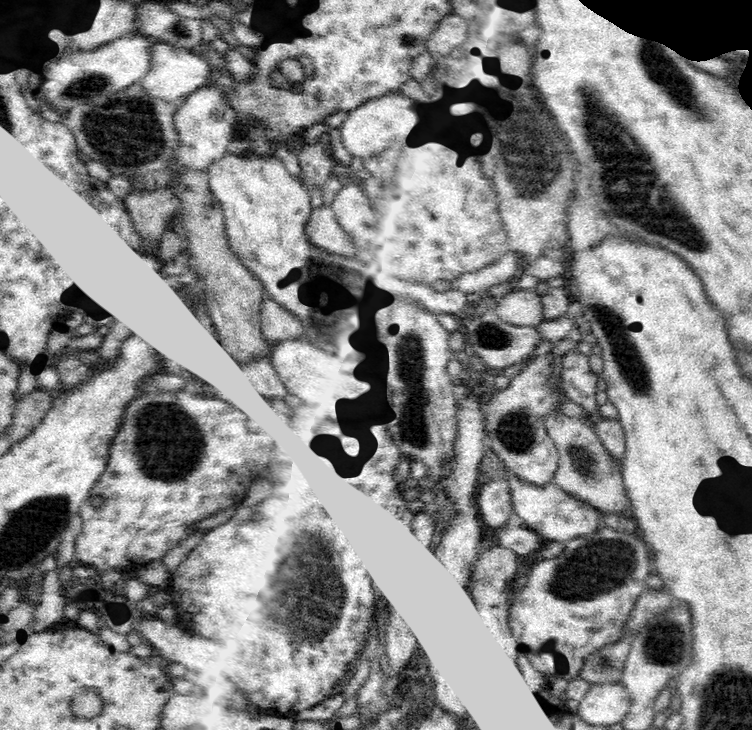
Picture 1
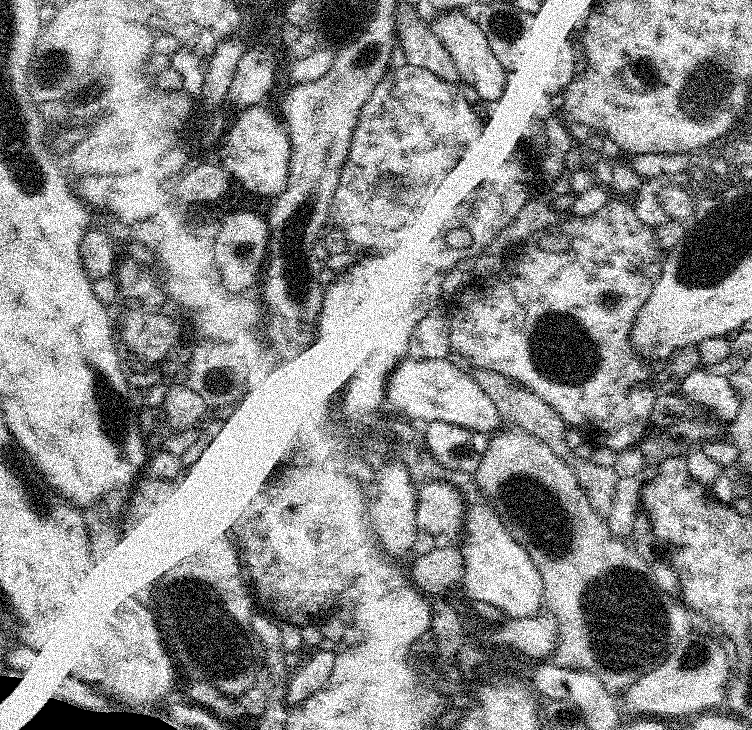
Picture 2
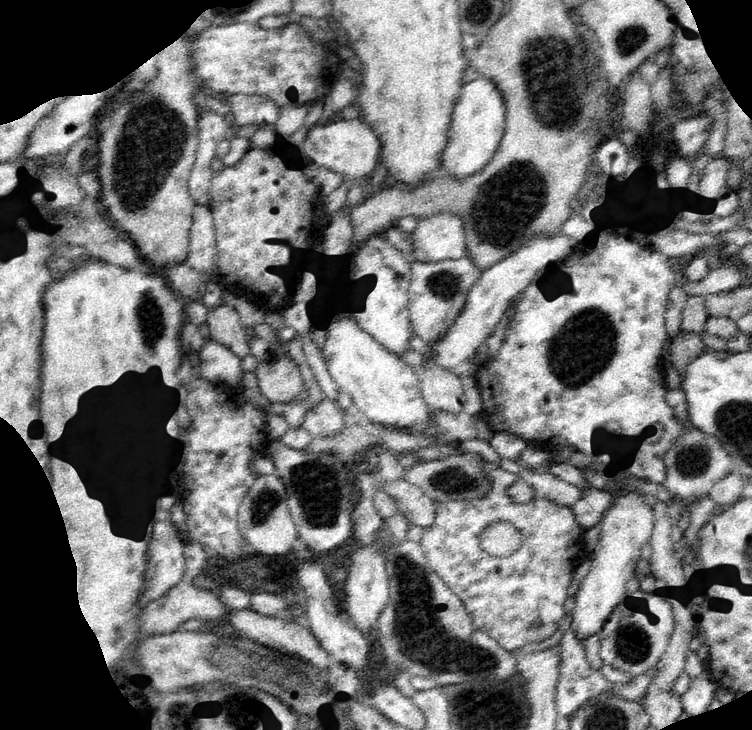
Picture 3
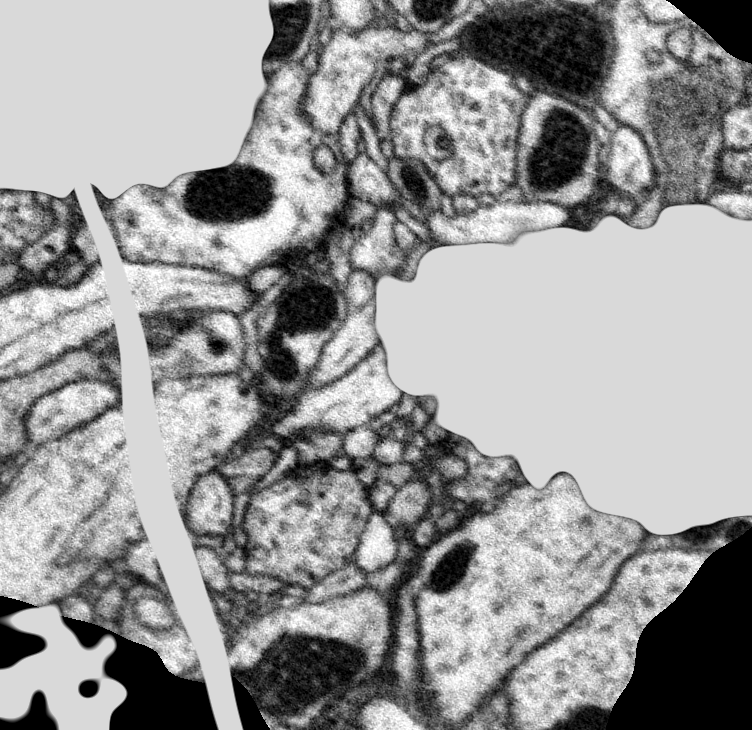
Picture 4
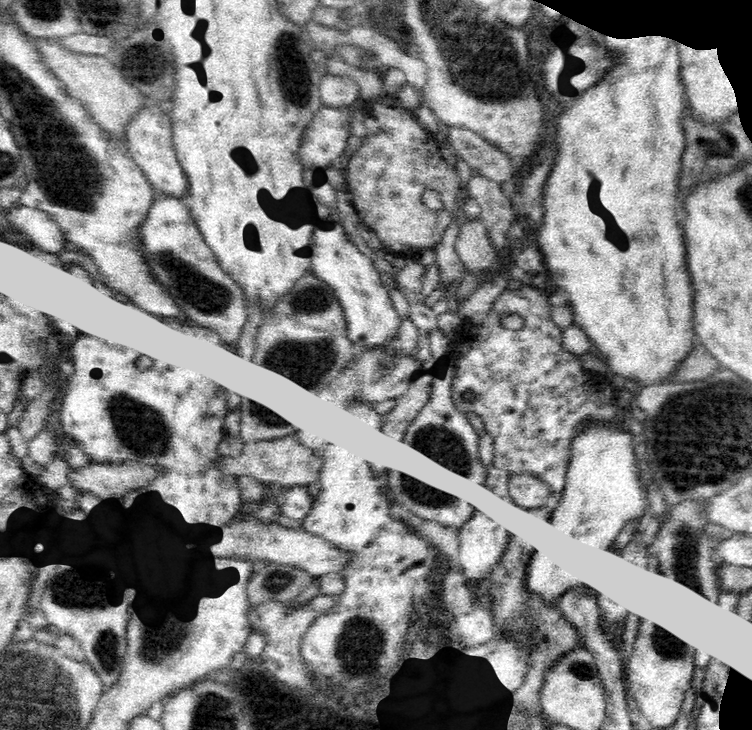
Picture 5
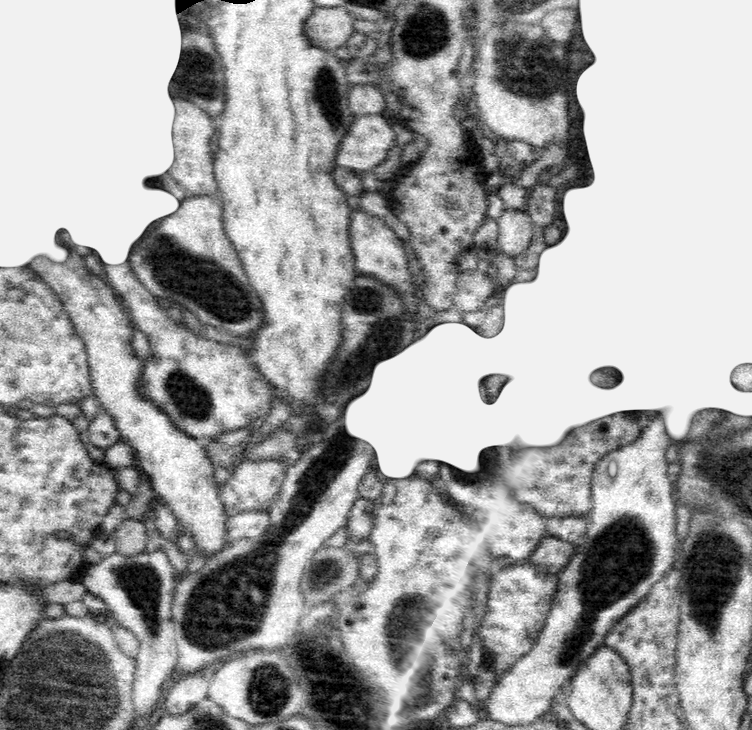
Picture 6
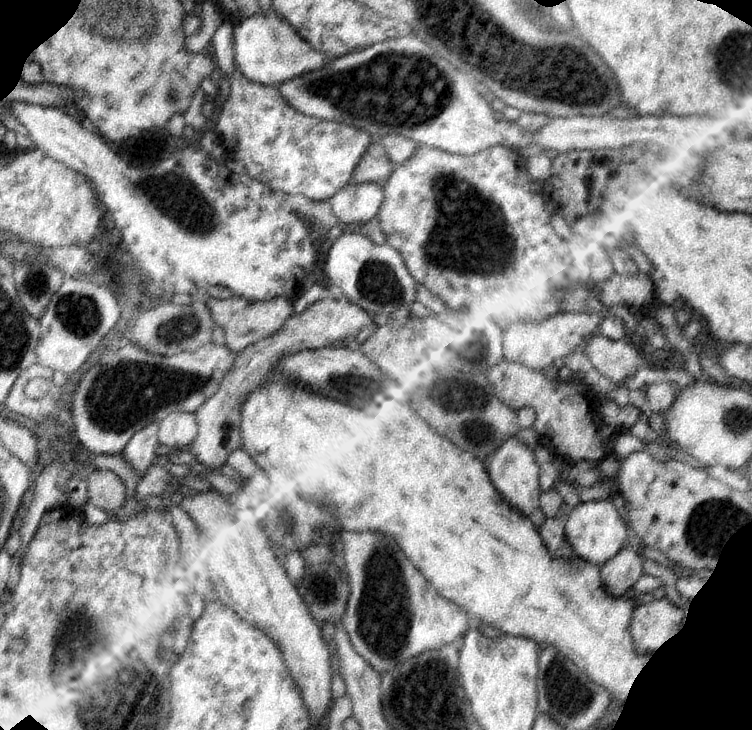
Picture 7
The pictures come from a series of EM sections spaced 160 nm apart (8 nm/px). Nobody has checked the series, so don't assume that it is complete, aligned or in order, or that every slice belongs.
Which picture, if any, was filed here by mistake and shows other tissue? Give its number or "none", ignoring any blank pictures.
none

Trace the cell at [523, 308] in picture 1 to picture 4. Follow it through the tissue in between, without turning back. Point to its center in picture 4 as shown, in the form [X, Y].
[410, 501]

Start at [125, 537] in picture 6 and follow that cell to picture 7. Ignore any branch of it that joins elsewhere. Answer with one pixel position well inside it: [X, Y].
[107, 493]

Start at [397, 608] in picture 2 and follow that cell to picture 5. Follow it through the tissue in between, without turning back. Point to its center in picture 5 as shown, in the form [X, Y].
[325, 137]

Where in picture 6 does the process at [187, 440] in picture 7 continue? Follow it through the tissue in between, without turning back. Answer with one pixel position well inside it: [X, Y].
[253, 524]

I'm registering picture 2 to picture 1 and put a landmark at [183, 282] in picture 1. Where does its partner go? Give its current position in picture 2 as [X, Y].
[560, 463]

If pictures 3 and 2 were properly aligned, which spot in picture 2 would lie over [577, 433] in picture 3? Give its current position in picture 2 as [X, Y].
[547, 277]

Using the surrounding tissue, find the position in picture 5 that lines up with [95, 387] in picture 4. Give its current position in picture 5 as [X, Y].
[187, 201]

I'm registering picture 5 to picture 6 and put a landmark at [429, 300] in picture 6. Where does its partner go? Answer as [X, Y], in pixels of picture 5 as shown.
[379, 295]

